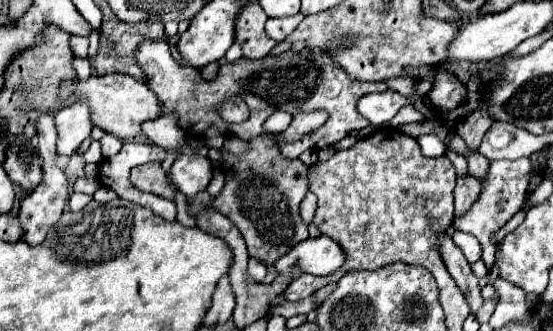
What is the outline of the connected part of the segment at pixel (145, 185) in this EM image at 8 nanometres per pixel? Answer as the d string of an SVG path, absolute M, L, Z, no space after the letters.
M158 162L134 166L130 178L132 178L132 184L138 190L152 192L152 194L156 194L160 198L166 198L166 200L172 200L172 202L176 200L176 190L166 180L166 172L162 170L162 164L158 164Z

